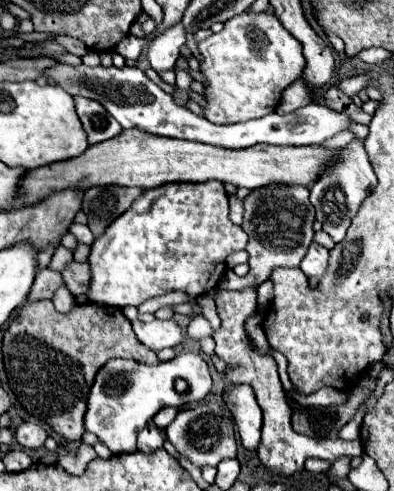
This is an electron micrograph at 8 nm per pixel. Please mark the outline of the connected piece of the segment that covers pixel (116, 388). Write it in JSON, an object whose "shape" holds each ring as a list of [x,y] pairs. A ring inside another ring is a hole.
{"shape":[[[182,352],[168,362],[140,364],[136,360],[114,358],[96,374],[94,386],[88,396],[88,412],[84,416],[84,426],[88,432],[96,434],[114,454],[136,452],[138,432],[154,418],[154,414],[166,406],[184,406],[190,402],[202,402],[212,388],[212,378],[208,364],[192,352]],[[184,378],[188,382],[188,392],[178,394],[174,382]]]}

